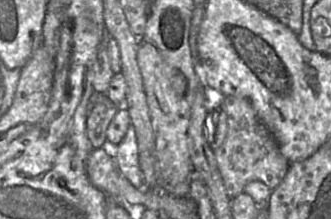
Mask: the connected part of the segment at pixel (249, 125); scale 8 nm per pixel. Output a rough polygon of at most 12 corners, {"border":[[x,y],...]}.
{"border":[[225,96],[227,136],[213,152],[228,196],[271,190],[290,163],[249,100]]}

